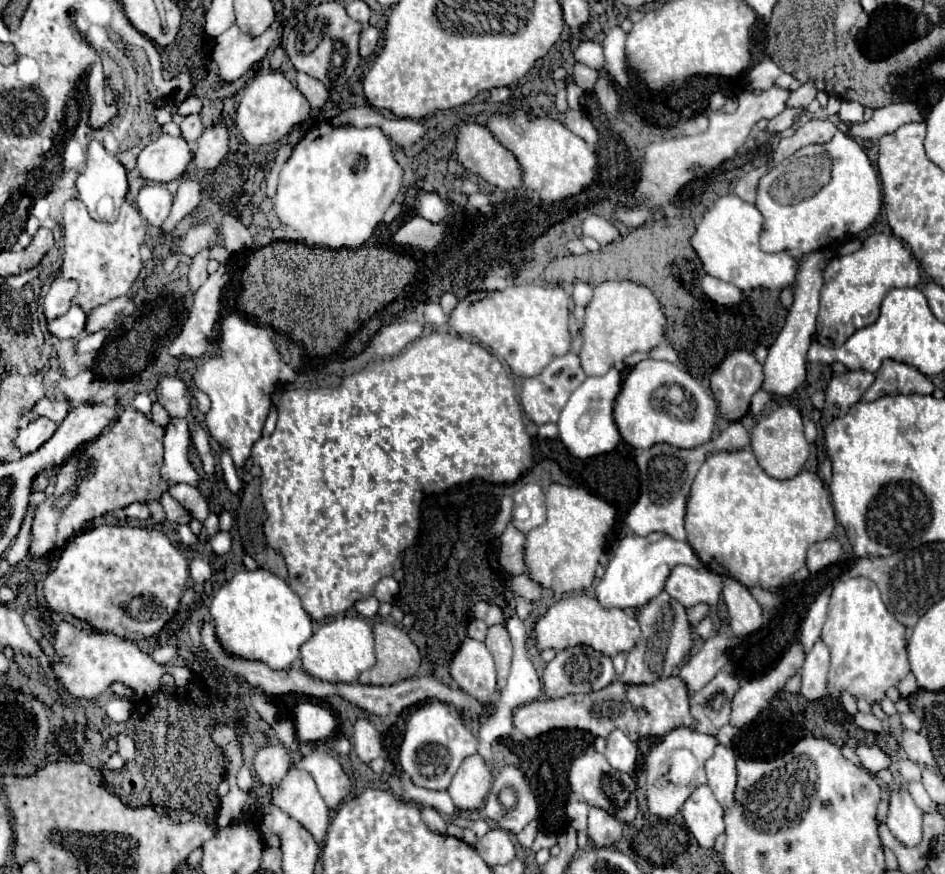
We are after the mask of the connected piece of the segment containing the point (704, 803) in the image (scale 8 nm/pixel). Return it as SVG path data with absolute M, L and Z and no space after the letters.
M706 784L698 786L682 806L684 822L702 848L712 848L716 836L724 832L722 812L722 806Z

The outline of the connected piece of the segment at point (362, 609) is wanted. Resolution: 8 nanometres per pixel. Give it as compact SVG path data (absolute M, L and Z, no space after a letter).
M370 596L370 598L366 598L366 600L360 600L360 602L356 604L356 610L358 610L362 616L366 616L366 618L376 616L376 614L378 614L378 608L380 608L380 602L378 602L374 596Z

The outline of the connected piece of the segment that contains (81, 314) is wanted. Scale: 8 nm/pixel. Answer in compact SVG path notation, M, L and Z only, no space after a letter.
M72 306L64 316L60 316L58 320L50 320L48 322L48 328L54 336L58 338L76 338L78 334L84 332L84 326L86 326L86 318L88 314L78 308L78 306Z

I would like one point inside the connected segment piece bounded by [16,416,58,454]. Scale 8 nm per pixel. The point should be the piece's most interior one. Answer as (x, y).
(30, 438)

